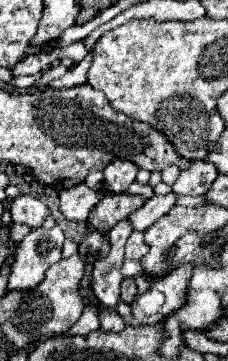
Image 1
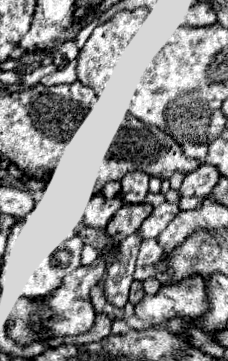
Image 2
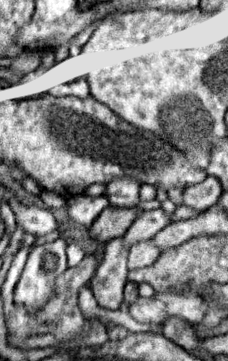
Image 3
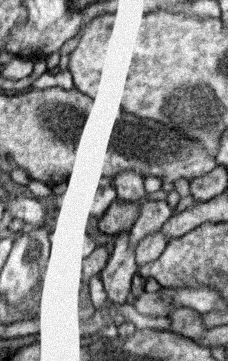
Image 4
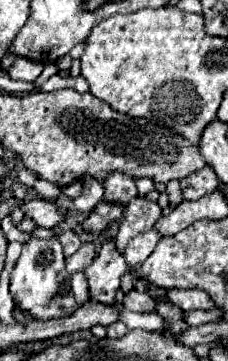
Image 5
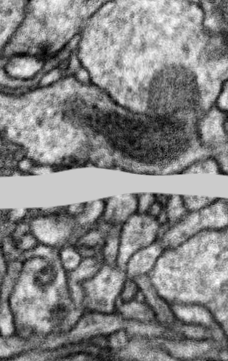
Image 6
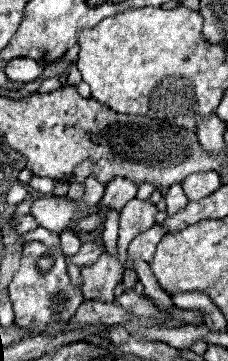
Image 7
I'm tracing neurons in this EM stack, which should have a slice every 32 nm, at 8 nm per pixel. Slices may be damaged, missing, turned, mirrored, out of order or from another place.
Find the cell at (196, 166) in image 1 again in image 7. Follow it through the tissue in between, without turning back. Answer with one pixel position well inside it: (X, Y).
(199, 187)

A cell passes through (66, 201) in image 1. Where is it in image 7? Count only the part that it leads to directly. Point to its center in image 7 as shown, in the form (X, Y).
(95, 189)

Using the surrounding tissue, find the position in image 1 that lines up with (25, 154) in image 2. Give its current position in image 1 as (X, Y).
(38, 160)

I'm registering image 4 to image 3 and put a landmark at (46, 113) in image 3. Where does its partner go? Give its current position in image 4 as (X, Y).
(35, 107)

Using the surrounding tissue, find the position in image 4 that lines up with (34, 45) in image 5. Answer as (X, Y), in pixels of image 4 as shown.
(25, 44)

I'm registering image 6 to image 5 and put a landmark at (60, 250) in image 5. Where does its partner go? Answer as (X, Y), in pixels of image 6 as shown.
(60, 265)

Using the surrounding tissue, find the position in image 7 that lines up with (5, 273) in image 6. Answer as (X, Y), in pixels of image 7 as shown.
(5, 257)

